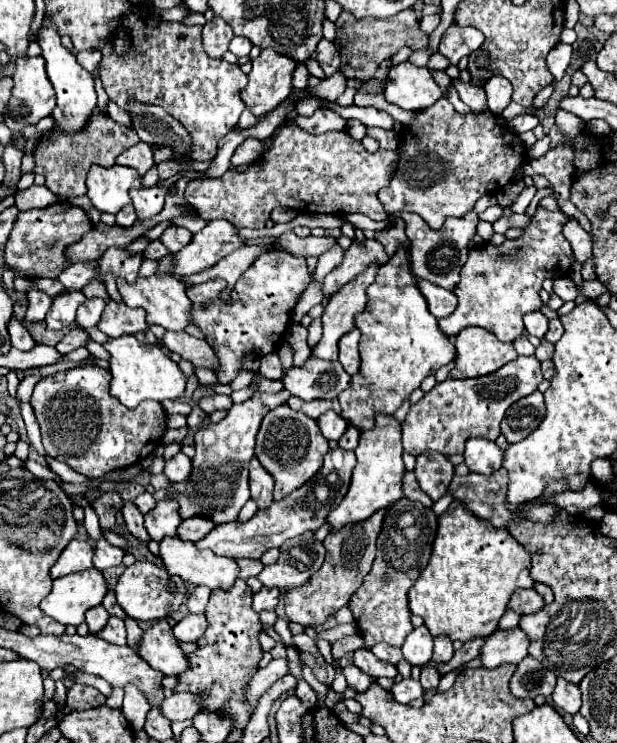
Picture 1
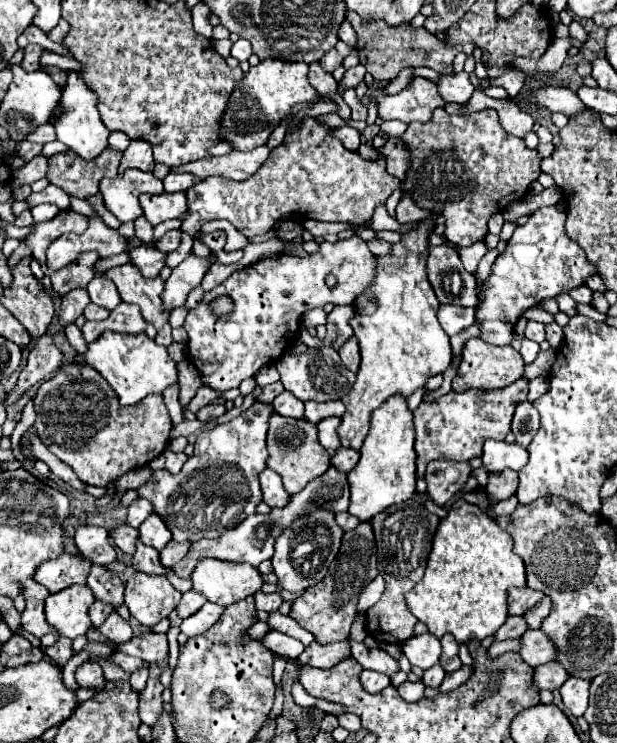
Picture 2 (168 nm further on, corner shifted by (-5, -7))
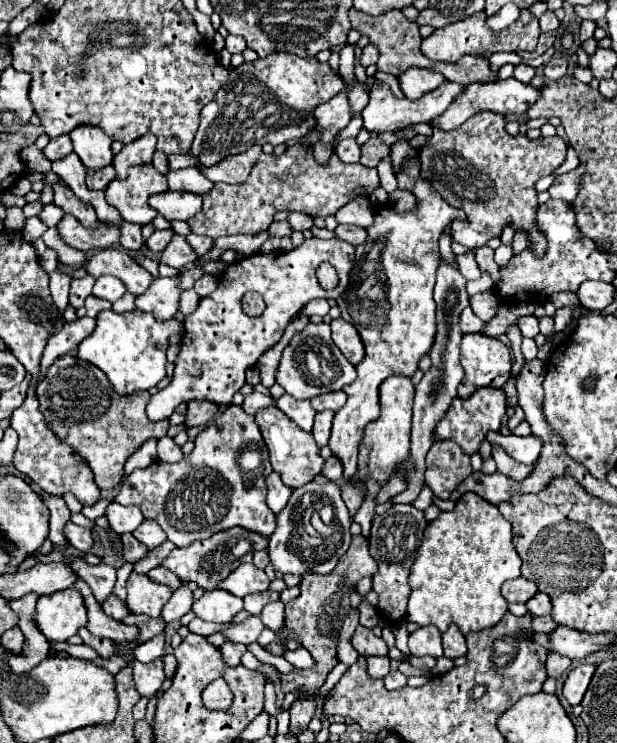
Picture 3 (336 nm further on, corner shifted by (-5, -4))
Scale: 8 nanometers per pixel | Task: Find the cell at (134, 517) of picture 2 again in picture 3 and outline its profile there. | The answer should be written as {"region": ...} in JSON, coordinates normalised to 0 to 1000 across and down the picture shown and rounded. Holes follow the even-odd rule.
{"region":[[[178,677],[175,688],[172,688],[172,696],[182,707],[182,712],[191,717],[191,720],[201,720],[201,717],[214,717],[227,704],[230,704],[230,690],[224,682],[198,682],[194,677]]]}

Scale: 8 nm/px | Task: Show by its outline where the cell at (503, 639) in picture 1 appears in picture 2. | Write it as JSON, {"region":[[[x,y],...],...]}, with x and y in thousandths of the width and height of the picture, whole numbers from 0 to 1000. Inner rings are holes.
{"region":[[[853,848],[843,856],[843,875],[840,880],[846,883],[846,888],[853,894],[859,894],[862,899],[885,894],[891,888],[898,888],[901,875],[898,867],[878,853],[878,848]]]}

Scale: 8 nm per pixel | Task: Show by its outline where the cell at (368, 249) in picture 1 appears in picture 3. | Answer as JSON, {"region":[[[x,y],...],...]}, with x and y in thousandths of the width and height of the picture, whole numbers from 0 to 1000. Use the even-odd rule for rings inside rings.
{"region":[[[496,322],[486,332],[473,335],[473,338],[444,338],[444,341],[434,341],[434,343],[408,343],[408,346],[395,346],[392,351],[382,351],[376,357],[370,357],[363,362],[363,367],[357,370],[357,381],[353,381],[353,389],[347,394],[340,394],[337,400],[324,402],[324,410],[314,421],[308,421],[301,429],[298,429],[298,454],[295,454],[295,470],[285,480],[285,497],[282,497],[282,507],[279,507],[279,515],[269,521],[269,524],[259,524],[253,532],[246,532],[240,548],[237,548],[237,559],[243,567],[263,567],[263,564],[272,564],[282,550],[292,545],[292,542],[305,542],[305,540],[314,540],[314,537],[331,537],[331,540],[344,540],[350,545],[373,545],[376,542],[376,534],[379,529],[386,529],[395,518],[395,502],[402,494],[415,491],[418,480],[434,472],[438,467],[444,467],[464,437],[470,435],[470,429],[476,427],[476,421],[483,421],[499,405],[506,402],[515,402],[515,400],[548,400],[561,384],[564,384],[564,373],[567,373],[567,365],[571,365],[571,357],[574,357],[574,332],[561,324],[551,324],[551,322],[535,322],[535,324],[522,324],[522,322]],[[522,351],[532,351],[545,359],[545,367],[548,367],[548,386],[541,392],[525,392],[512,376],[512,362]],[[399,392],[418,392],[428,405],[431,405],[431,419],[425,427],[402,427],[395,419],[392,419],[392,397]]]}

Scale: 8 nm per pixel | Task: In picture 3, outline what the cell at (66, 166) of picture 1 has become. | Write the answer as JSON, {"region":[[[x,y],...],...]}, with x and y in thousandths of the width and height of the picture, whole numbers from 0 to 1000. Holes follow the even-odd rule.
{"region":[[[172,225],[172,227],[162,227],[162,230],[143,230],[143,238],[139,238],[139,249],[149,254],[149,257],[165,257],[175,252],[178,244],[185,244],[188,238],[188,230],[185,225]]]}

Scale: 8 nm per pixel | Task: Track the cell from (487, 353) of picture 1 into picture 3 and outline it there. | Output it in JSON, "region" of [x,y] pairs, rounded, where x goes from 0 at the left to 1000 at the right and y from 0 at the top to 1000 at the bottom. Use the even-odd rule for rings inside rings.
{"region":[[[752,451],[746,486],[755,499],[742,521],[742,534],[749,537],[759,537],[778,521],[814,524],[827,510],[827,470],[801,454]]]}

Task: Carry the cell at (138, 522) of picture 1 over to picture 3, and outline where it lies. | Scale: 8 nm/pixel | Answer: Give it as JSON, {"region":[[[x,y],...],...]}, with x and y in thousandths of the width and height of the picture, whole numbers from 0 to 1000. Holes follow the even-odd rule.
{"region":[[[253,763],[253,766],[240,769],[240,777],[243,777],[250,785],[263,785],[263,787],[269,787],[279,798],[282,798],[285,793],[292,793],[292,790],[295,790],[295,782],[292,782],[282,771],[269,769],[266,763]]]}

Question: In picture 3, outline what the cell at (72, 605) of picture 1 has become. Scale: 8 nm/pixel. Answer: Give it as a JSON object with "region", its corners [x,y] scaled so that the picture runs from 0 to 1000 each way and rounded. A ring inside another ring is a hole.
{"region":[[[104,793],[62,803],[55,841],[81,865],[113,860],[130,844],[139,844],[139,836],[136,806],[123,793]]]}

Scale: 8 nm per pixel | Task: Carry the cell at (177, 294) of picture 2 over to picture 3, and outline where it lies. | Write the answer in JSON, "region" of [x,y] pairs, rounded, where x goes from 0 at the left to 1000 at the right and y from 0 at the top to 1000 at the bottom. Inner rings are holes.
{"region":[[[259,373],[243,381],[243,386],[220,400],[220,413],[227,419],[250,421],[259,432],[279,429],[282,421],[288,419],[288,402],[292,402],[292,389],[288,389],[288,373]]]}

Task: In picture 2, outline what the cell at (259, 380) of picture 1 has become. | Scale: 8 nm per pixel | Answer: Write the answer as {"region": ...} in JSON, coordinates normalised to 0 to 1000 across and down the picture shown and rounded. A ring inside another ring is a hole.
{"region":[[[457,528],[447,536],[447,549],[454,552],[457,560],[473,560],[473,563],[493,560],[493,544],[483,536],[476,536],[476,530],[470,530],[470,528]]]}

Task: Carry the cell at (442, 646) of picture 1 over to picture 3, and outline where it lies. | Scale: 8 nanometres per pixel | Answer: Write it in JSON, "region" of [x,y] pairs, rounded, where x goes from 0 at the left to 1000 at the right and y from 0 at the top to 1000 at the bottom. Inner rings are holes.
{"region":[[[729,841],[726,849],[716,855],[716,863],[720,863],[720,884],[736,887],[736,884],[755,882],[755,863],[752,863],[752,855],[742,849],[742,844]]]}

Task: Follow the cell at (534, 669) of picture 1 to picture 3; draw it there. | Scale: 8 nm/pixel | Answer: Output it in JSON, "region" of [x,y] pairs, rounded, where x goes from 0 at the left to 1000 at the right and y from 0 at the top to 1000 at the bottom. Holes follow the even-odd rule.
{"region":[[[891,879],[888,887],[885,887],[885,903],[888,903],[888,911],[904,914],[914,903],[924,900],[924,895],[927,895],[924,887],[917,887],[917,884],[904,882],[904,879]]]}

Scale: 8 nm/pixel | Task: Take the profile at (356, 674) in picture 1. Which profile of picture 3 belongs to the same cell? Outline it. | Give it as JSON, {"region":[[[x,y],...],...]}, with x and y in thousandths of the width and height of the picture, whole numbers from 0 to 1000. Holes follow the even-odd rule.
{"region":[[[596,884],[596,906],[600,911],[609,911],[609,914],[619,914],[629,908],[632,903],[632,895],[629,895],[629,884]]]}

